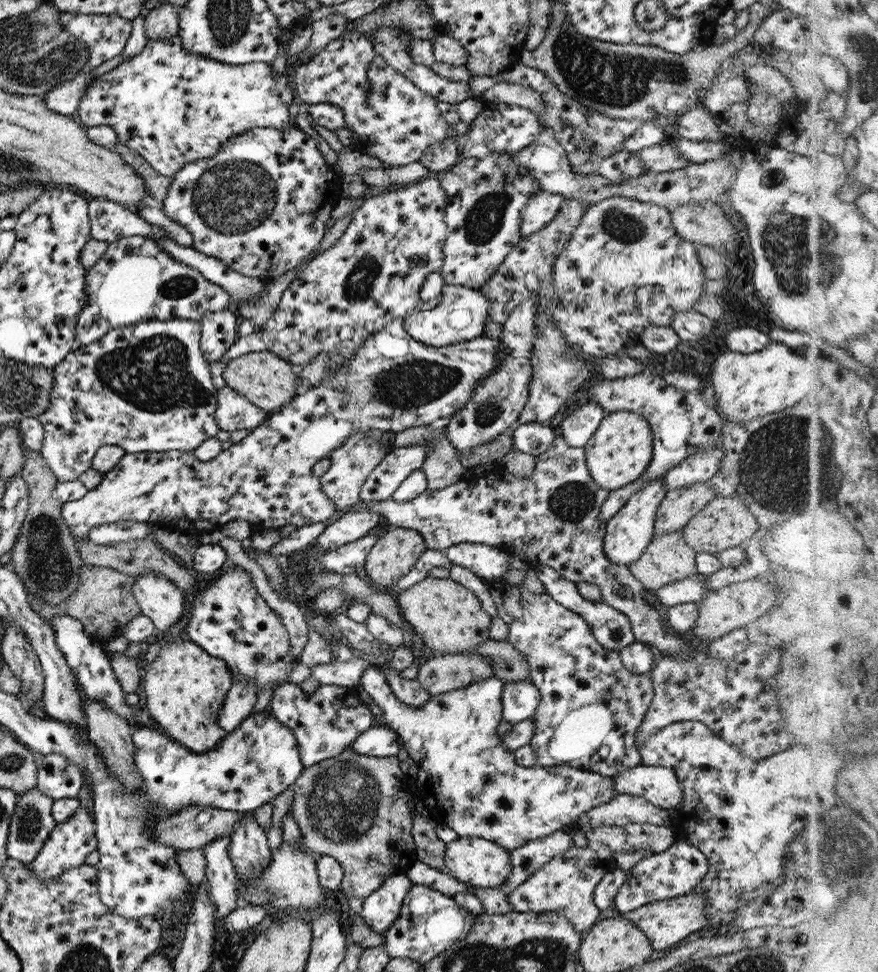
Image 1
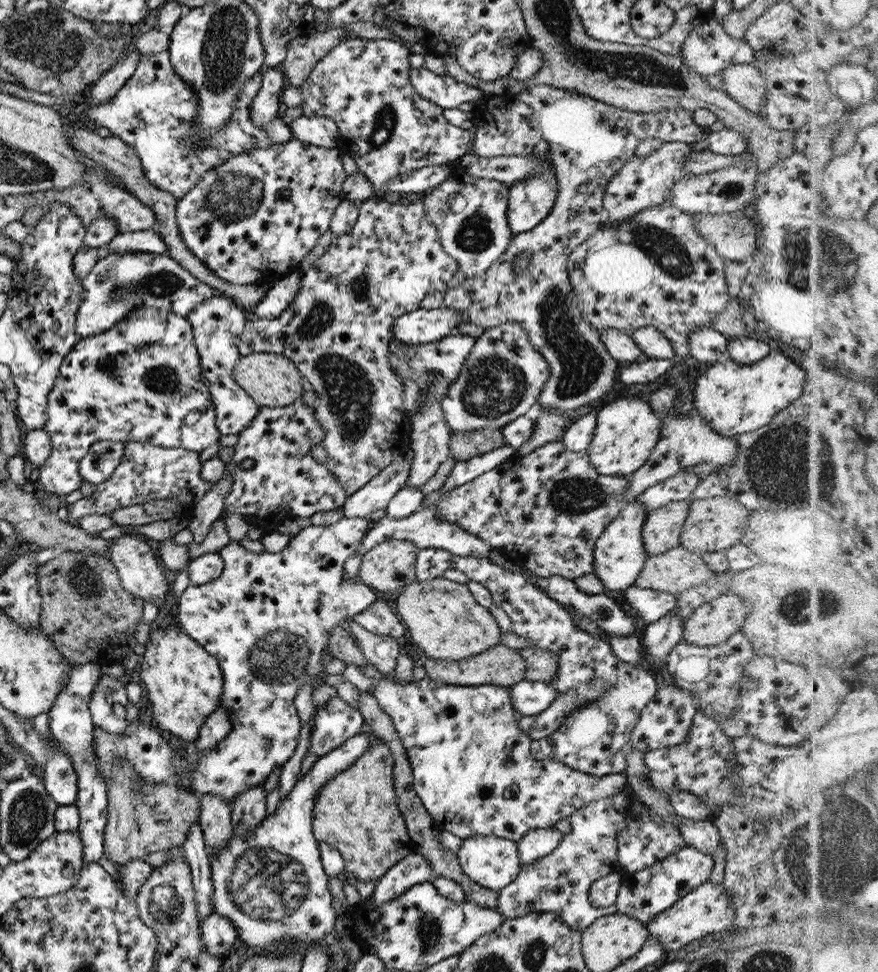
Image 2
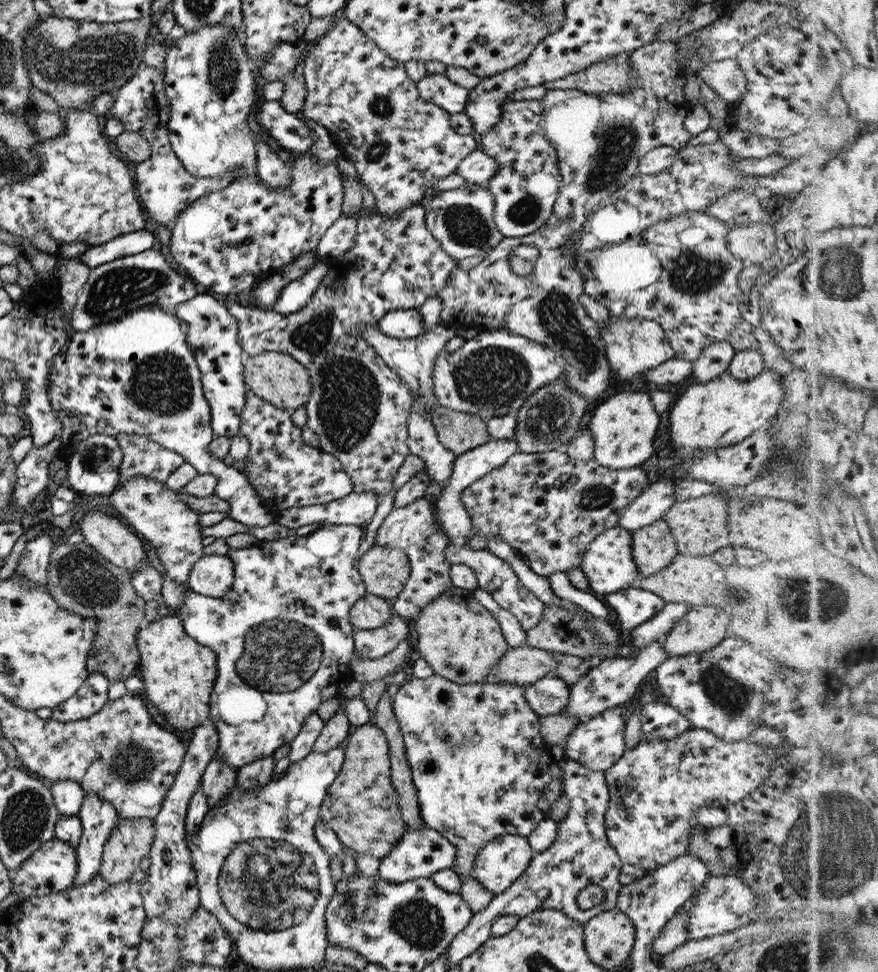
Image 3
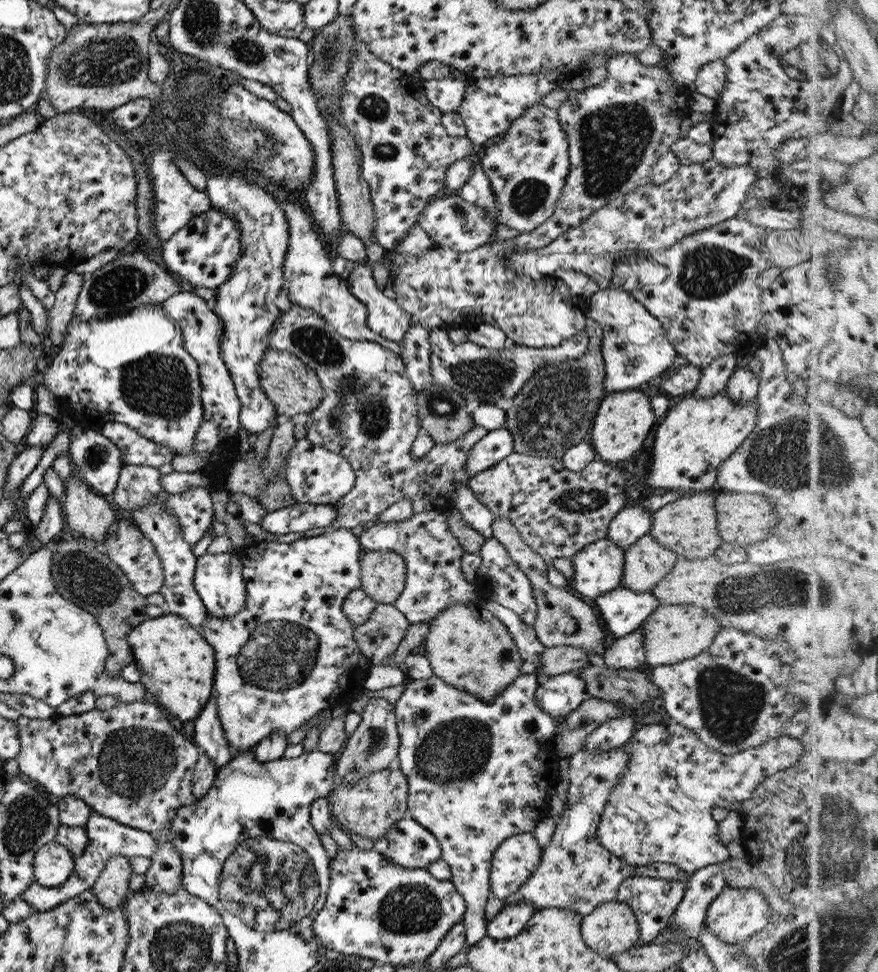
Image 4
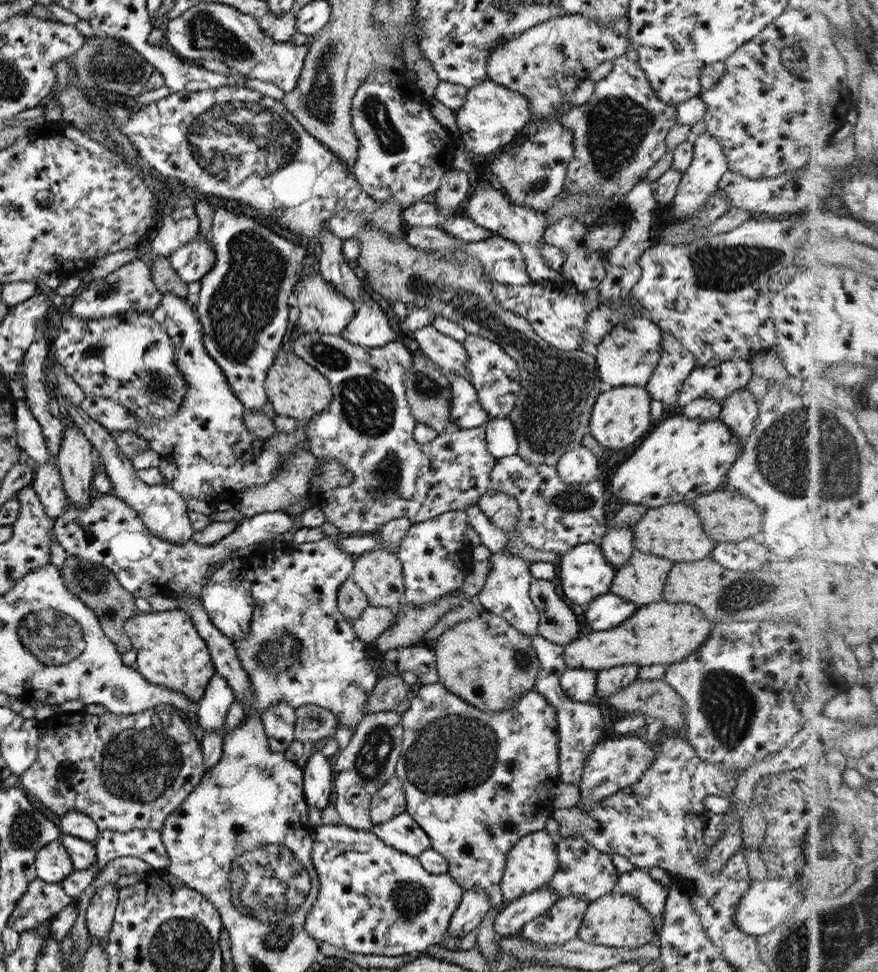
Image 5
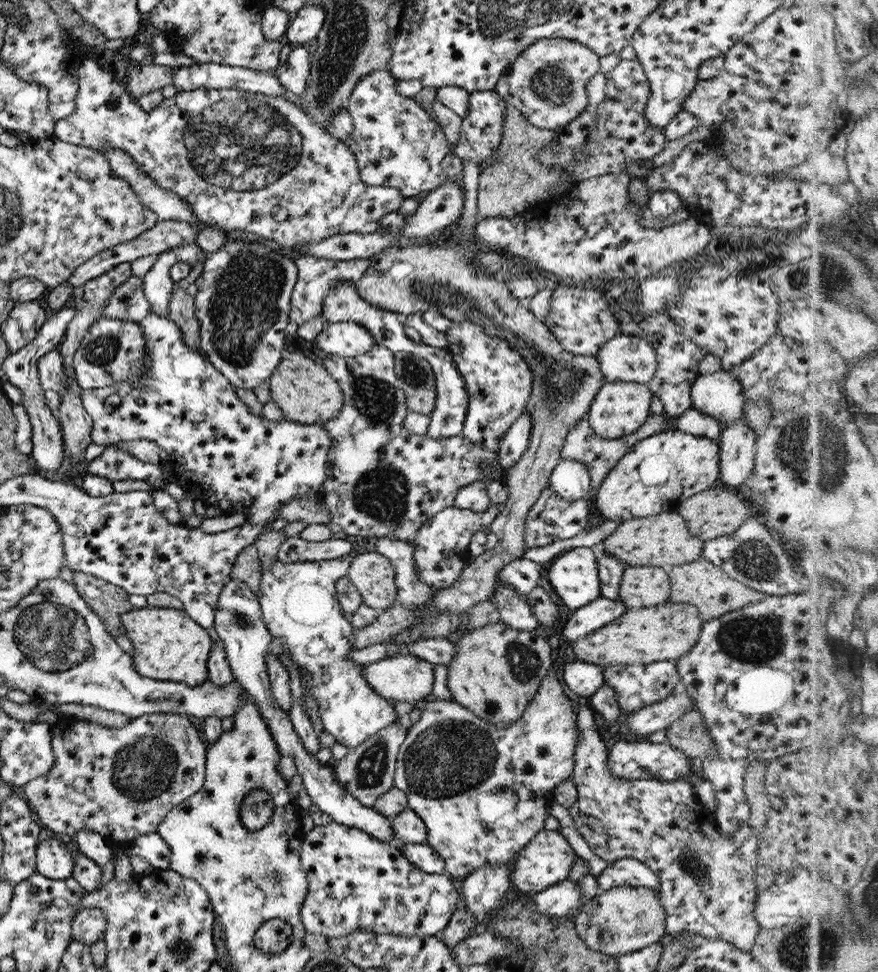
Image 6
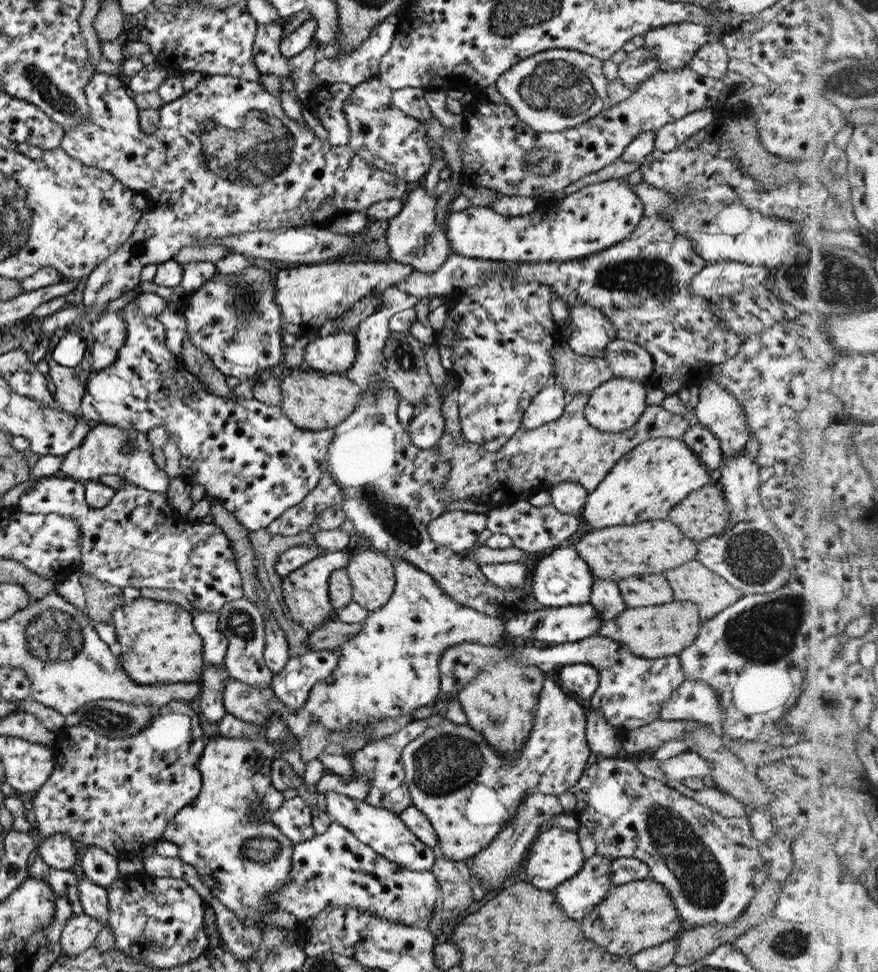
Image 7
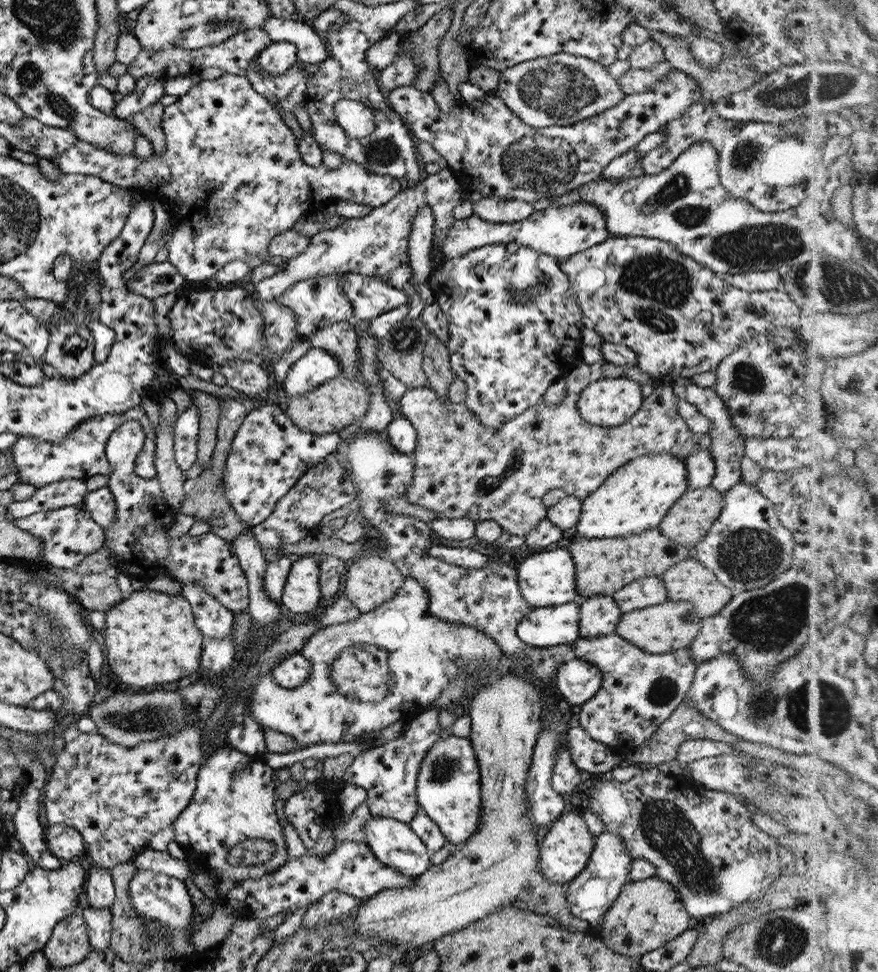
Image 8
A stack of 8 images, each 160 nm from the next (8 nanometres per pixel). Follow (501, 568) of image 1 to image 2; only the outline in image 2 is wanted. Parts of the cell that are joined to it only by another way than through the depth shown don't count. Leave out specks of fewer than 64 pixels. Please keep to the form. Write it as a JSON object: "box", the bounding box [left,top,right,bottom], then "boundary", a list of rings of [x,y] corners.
{"box":[353,507,493,557],"boundary":[[[433,507],[417,509],[407,518],[381,517],[366,532],[365,537],[359,543],[359,547],[353,551],[353,556],[362,555],[374,548],[377,544],[389,539],[410,541],[417,549],[437,548],[455,556],[487,557],[493,551],[485,542],[479,540],[472,534],[462,531],[456,524],[446,523]]]}

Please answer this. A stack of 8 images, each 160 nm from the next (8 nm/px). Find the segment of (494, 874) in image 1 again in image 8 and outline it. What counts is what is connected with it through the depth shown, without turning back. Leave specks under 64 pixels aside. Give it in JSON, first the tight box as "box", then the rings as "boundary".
{"box":[538,812,594,884],"boundary":[[[567,812],[559,815],[541,841],[538,842],[540,873],[548,882],[567,884],[584,869],[593,850],[593,845],[594,836],[587,829],[581,814]]]}

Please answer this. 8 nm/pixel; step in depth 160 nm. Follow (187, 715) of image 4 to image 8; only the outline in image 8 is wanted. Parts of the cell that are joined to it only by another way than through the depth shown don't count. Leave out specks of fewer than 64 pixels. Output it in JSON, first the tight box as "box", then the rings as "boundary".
{"box":[103,588,205,690],"boundary":[[[147,588],[132,591],[104,612],[103,638],[111,672],[121,683],[142,690],[179,681],[197,670],[205,642],[195,626],[190,604],[181,594],[168,595]]]}

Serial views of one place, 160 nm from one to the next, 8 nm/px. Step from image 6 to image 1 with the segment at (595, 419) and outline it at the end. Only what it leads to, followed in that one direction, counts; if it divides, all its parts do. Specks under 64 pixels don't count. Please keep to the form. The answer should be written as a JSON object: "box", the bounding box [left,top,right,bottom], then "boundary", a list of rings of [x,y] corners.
{"box":[582,410,652,492],"boundary":[[[625,410],[606,412],[593,437],[582,447],[589,477],[596,486],[609,492],[633,484],[649,466],[652,441],[651,430],[645,418]]]}

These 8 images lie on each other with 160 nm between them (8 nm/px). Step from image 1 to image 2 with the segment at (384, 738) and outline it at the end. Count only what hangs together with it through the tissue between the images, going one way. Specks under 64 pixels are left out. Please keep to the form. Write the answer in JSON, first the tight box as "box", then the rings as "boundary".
{"box":[208,731,379,953],"boundary":[[[362,731],[342,742],[336,749],[330,750],[326,755],[317,757],[309,770],[295,781],[293,788],[287,792],[273,813],[265,814],[246,837],[233,833],[232,830],[227,844],[208,858],[209,879],[213,885],[213,892],[211,892],[213,913],[231,921],[231,925],[237,929],[237,938],[243,945],[247,945],[250,951],[269,953],[286,950],[286,948],[306,949],[309,945],[321,944],[334,935],[333,924],[336,914],[331,907],[331,894],[327,890],[328,876],[322,869],[318,853],[319,842],[314,839],[312,833],[312,810],[321,787],[358,759],[373,740],[379,741],[377,737],[371,739]]]}

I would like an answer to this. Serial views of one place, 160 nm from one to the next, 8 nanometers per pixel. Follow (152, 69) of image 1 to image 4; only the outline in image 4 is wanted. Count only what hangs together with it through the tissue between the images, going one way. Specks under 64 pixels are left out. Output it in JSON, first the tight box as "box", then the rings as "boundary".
{"box":[148,143,210,242],"boundary":[[[151,143],[149,149],[153,151],[148,164],[148,175],[152,186],[152,221],[154,222],[156,237],[162,242],[173,236],[177,229],[183,228],[193,218],[210,209],[209,199],[204,191],[196,191],[183,177],[181,171],[173,163],[173,154],[164,147],[157,147]]]}

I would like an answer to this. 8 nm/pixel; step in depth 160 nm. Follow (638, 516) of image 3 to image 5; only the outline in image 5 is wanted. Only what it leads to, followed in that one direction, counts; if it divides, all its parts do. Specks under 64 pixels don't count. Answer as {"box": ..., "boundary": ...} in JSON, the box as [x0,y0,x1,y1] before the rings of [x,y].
{"box":[598,526,633,572],"boundary":[[[612,526],[612,528],[607,529],[598,544],[605,560],[608,560],[616,572],[633,553],[633,535],[630,526],[625,528]]]}

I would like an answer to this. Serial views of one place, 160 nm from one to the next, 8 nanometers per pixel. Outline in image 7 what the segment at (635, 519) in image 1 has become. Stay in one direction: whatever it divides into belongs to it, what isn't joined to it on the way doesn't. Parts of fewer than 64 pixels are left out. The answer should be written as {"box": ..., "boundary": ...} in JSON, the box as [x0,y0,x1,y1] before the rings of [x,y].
{"box":[529,547,594,607],"boundary":[[[558,547],[550,550],[533,566],[529,578],[529,595],[539,607],[566,607],[588,602],[594,577],[589,567],[572,548]]]}

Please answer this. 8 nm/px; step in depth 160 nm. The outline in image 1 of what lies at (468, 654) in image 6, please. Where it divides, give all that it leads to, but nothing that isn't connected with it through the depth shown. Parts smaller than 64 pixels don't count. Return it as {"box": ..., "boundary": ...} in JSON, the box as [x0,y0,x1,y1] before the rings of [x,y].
{"box":[396,575,491,655],"boundary":[[[428,575],[417,584],[400,590],[396,598],[402,618],[406,620],[408,626],[422,640],[422,644],[429,648],[431,652],[442,655],[466,652],[466,650],[477,646],[482,640],[488,639],[491,617],[484,610],[481,610],[477,597],[468,588],[461,586],[454,580],[449,578],[439,579]]]}

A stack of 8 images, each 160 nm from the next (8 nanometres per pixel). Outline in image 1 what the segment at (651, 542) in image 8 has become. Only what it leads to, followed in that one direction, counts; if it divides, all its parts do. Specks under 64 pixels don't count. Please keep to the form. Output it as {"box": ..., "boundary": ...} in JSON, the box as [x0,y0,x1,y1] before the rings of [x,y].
{"box":[679,496,759,555],"boundary":[[[715,496],[695,516],[692,516],[679,531],[683,535],[685,544],[695,553],[714,555],[727,548],[743,546],[758,527],[759,524],[753,513],[741,502],[741,499]]]}

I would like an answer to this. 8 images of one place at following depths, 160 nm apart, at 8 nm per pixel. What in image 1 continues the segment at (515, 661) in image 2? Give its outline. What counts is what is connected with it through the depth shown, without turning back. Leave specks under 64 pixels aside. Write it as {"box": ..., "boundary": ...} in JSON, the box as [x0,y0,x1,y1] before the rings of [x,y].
{"box":[415,653,494,695],"boundary":[[[457,653],[425,661],[418,666],[415,680],[428,695],[437,695],[493,676],[494,670],[487,657],[477,653]]]}

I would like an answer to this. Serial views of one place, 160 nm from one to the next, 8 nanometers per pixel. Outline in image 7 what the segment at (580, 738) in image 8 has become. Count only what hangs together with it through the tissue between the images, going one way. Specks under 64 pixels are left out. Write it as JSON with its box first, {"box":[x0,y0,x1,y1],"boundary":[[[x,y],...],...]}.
{"box":[585,712,622,760],"boundary":[[[587,712],[585,723],[585,744],[595,760],[615,759],[622,744],[618,729],[611,726],[600,712]]]}

